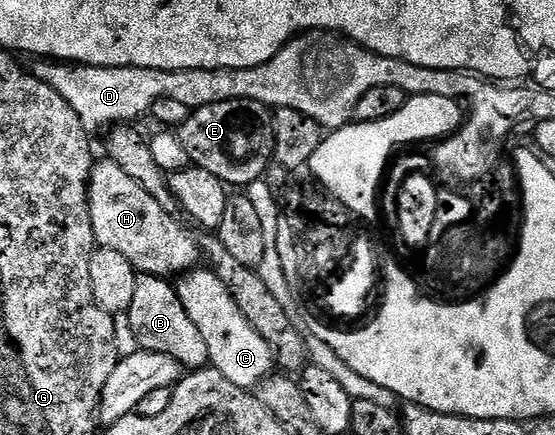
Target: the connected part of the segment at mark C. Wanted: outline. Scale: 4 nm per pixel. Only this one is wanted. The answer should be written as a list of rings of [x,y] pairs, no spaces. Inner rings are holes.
[[[191,270],[181,277],[182,281],[177,281],[178,297],[188,310],[188,318],[196,322],[196,330],[200,330],[204,342],[208,342],[208,354],[210,364],[228,382],[236,382],[236,386],[247,390],[257,389],[258,385],[275,371],[276,361],[274,351],[256,334],[252,328],[252,322],[240,314],[240,306],[228,294],[224,282],[212,270]]]

